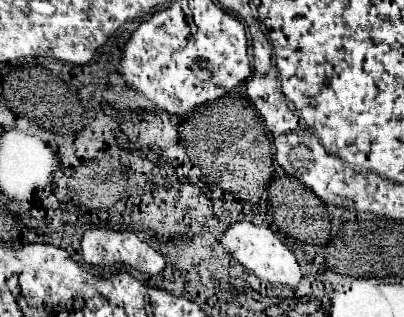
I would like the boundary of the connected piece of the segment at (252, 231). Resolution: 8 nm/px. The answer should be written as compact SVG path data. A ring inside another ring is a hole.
M249 222L231 224L221 240L223 248L241 262L247 270L251 270L259 280L269 284L283 284L283 286L297 286L301 280L301 268L295 254L265 226L255 226Z

